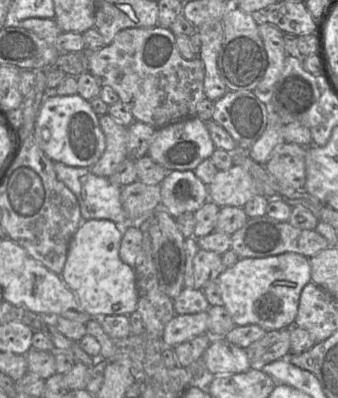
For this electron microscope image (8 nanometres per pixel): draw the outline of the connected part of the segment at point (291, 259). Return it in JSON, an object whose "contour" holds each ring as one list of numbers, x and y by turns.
{"contour":[[294,252,263,258,240,258,234,265,224,269,217,278,222,305,231,315,235,326,258,325,267,332,289,329,294,326,301,292,310,281,309,258]]}

